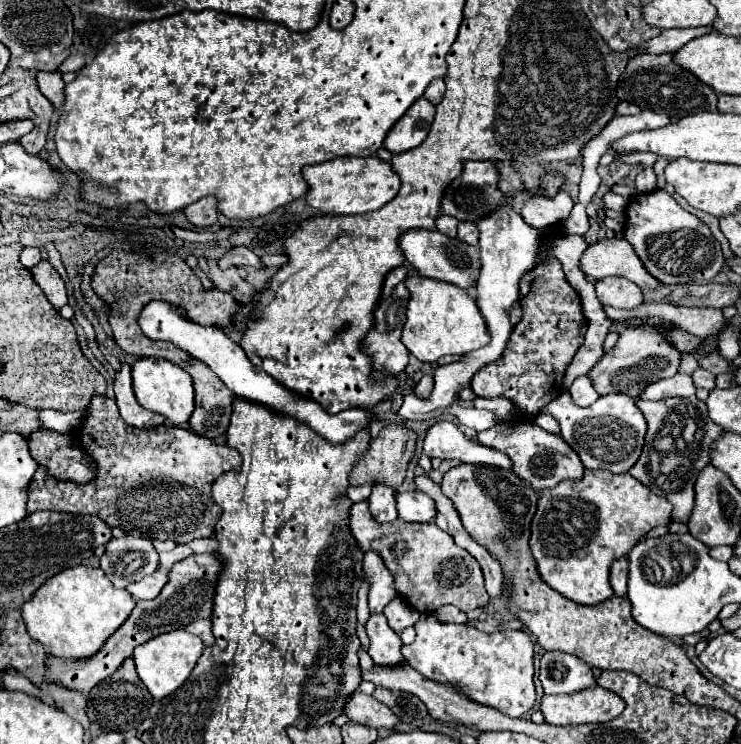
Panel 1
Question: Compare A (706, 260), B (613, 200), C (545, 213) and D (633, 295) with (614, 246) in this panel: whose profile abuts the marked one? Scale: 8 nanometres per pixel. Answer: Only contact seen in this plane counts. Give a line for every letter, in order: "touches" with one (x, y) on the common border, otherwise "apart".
A: touches (641, 262)
B: apart
C: apart
D: touches (624, 278)

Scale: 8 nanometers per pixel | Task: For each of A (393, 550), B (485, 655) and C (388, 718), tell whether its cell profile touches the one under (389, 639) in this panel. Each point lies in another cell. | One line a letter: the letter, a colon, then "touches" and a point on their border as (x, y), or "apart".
A: apart
B: touches (402, 654)
C: apart

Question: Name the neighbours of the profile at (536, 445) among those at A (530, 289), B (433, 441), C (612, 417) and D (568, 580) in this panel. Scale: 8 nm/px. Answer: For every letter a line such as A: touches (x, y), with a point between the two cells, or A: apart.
A: touches (523, 421)
B: touches (499, 450)
C: touches (573, 450)
D: touches (562, 481)

